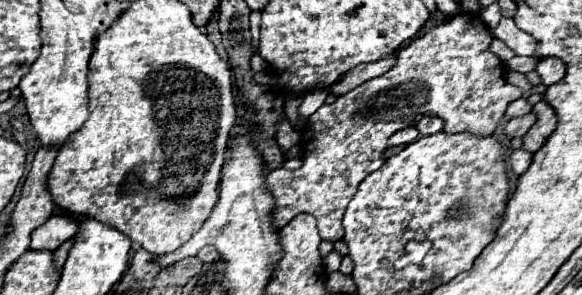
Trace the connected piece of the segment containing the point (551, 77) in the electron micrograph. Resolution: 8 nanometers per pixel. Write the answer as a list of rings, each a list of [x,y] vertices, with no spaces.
[[[543,58],[537,64],[537,74],[543,84],[555,84],[565,76],[565,64],[559,58]]]

